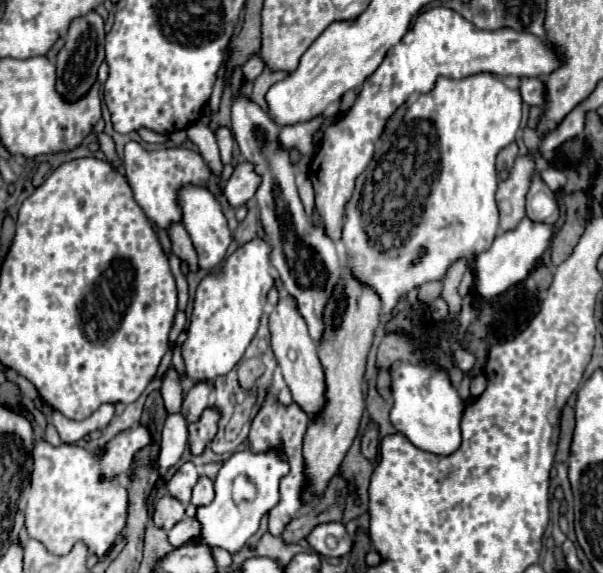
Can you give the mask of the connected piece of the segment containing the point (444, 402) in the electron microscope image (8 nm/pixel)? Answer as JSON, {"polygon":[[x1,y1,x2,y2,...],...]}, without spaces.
{"polygon":[[400,361,390,367,390,375,394,397,390,411,392,425,422,451,430,451,434,455,454,453,460,447,460,417,464,403,452,385,448,371,438,365,412,365,408,361]]}

